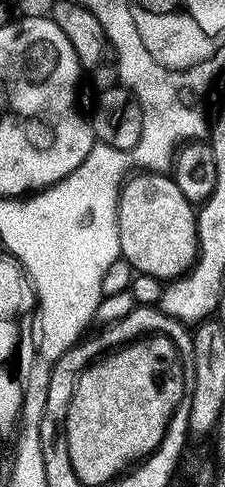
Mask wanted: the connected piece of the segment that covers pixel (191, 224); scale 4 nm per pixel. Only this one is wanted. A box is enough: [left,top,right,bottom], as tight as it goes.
[117,173,198,281]

